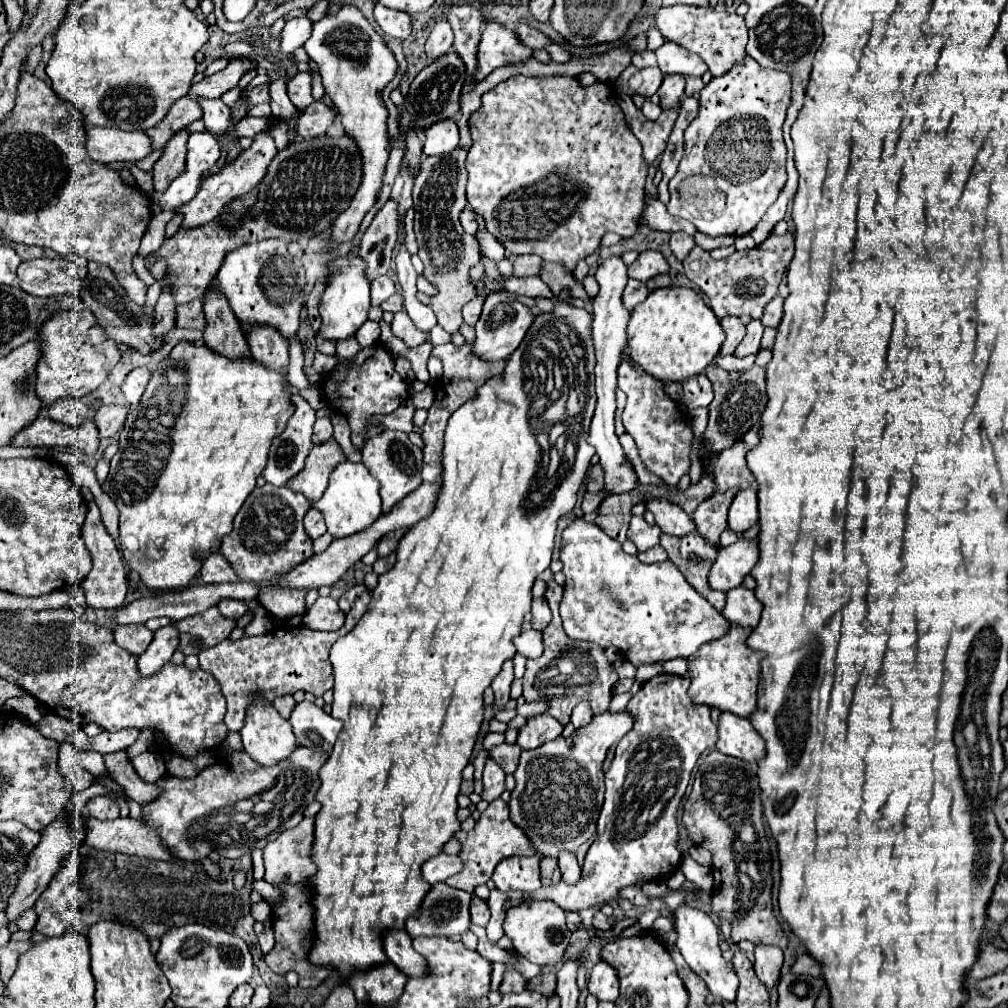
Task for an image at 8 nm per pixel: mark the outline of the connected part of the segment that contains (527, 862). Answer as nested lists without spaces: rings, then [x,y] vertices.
[[[507,857],[495,867],[493,883],[499,891],[537,891],[541,887],[539,857]]]

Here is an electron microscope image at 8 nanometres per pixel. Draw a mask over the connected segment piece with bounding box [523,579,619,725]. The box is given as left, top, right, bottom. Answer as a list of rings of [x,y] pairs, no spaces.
[[[549,579],[545,599],[551,607],[553,621],[543,631],[543,643],[545,643],[543,655],[539,659],[527,661],[527,671],[523,675],[523,697],[527,701],[549,699],[549,703],[551,703],[549,715],[555,717],[557,721],[563,721],[563,725],[565,725],[565,723],[569,723],[571,711],[579,701],[589,701],[595,715],[607,711],[611,697],[613,697],[613,685],[619,677],[617,677],[615,669],[611,667],[611,663],[607,661],[605,651],[599,649],[599,645],[571,641],[569,637],[565,637],[563,627],[561,627],[561,617],[559,617],[561,595],[563,595],[563,587],[557,585],[553,579]]]

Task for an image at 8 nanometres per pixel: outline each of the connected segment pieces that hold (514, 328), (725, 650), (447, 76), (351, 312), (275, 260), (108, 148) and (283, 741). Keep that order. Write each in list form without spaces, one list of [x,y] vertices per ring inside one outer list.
[[[491,293],[487,297],[487,301],[483,305],[483,313],[481,313],[481,317],[475,325],[477,339],[473,343],[473,353],[477,353],[479,357],[483,357],[487,361],[511,357],[511,353],[519,347],[525,333],[533,325],[533,319],[535,317],[531,315],[529,307],[523,305],[521,301],[517,301],[513,295],[509,295],[509,293]]]
[[[731,627],[727,637],[701,645],[701,649],[689,657],[689,697],[695,705],[717,707],[739,717],[749,717],[757,709],[757,683],[759,683],[759,657],[747,647],[751,629]]]
[[[447,53],[439,59],[435,59],[431,65],[419,71],[419,75],[411,81],[409,95],[405,97],[403,107],[399,109],[399,131],[403,137],[407,137],[407,131],[423,131],[431,123],[443,121],[443,119],[455,119],[459,115],[459,99],[461,89],[465,83],[465,65],[459,61],[459,55]]]
[[[343,257],[337,259],[329,265],[329,275],[327,275],[329,283],[327,289],[323,293],[321,305],[319,305],[319,315],[321,315],[321,329],[319,335],[323,339],[331,339],[331,341],[343,341],[349,339],[357,333],[357,329],[367,321],[367,313],[369,313],[369,281],[367,277],[363,277],[363,261],[359,261],[359,257]]]
[[[269,239],[233,249],[227,253],[215,279],[219,291],[229,301],[229,307],[241,325],[269,325],[279,329],[285,339],[297,335],[299,313],[305,305],[305,269],[299,259],[289,255],[283,241]]]
[[[89,127],[87,155],[101,163],[139,161],[151,153],[151,139],[143,131],[123,131],[119,127]]]
[[[255,697],[255,705],[251,711],[247,711],[247,721],[241,729],[241,737],[247,755],[263,767],[281,763],[283,759],[291,757],[297,747],[291,723],[279,717],[273,705],[261,697]]]

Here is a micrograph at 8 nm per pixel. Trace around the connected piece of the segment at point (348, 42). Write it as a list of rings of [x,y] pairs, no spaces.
[[[345,5],[333,15],[325,15],[313,25],[313,33],[305,43],[305,51],[319,65],[323,77],[323,87],[333,99],[345,133],[355,139],[363,157],[363,181],[359,193],[355,193],[347,211],[343,211],[333,229],[331,241],[341,245],[349,243],[357,233],[365,213],[375,205],[381,181],[385,175],[385,165],[389,159],[389,135],[387,135],[387,109],[383,105],[381,91],[395,77],[397,61],[387,41],[369,25],[363,13],[355,5]]]

